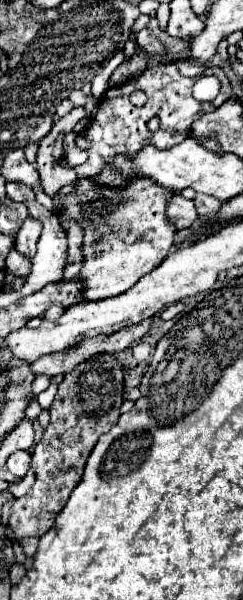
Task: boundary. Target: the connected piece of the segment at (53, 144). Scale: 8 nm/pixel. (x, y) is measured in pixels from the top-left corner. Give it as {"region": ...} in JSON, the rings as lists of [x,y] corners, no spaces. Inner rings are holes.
{"region":[[[74,107],[66,117],[58,119],[50,133],[46,137],[42,137],[38,141],[40,149],[38,149],[38,173],[40,173],[40,181],[42,187],[46,191],[46,195],[50,195],[54,199],[54,211],[62,213],[66,209],[66,197],[60,195],[60,189],[64,185],[72,185],[78,177],[76,171],[72,167],[62,167],[58,165],[64,149],[62,149],[62,139],[66,133],[70,133],[74,129],[74,125],[86,117],[84,107]]]}

